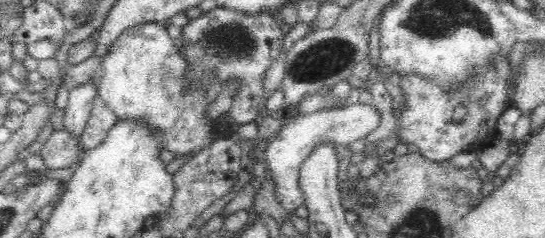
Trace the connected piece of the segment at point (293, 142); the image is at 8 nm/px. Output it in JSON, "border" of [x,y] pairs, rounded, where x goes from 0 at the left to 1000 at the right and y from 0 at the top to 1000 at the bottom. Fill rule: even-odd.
{"border":[[[648,433],[629,454],[615,454],[615,471],[571,471],[547,479],[536,466],[521,483],[516,546],[490,592],[483,622],[483,672],[494,702],[495,739],[505,756],[506,811],[516,870],[532,903],[541,903],[545,874],[560,861],[560,824],[549,786],[552,685],[578,630],[582,605],[607,605],[618,630],[633,630],[633,613],[672,571],[688,546],[699,513],[699,483],[684,437]]]}

